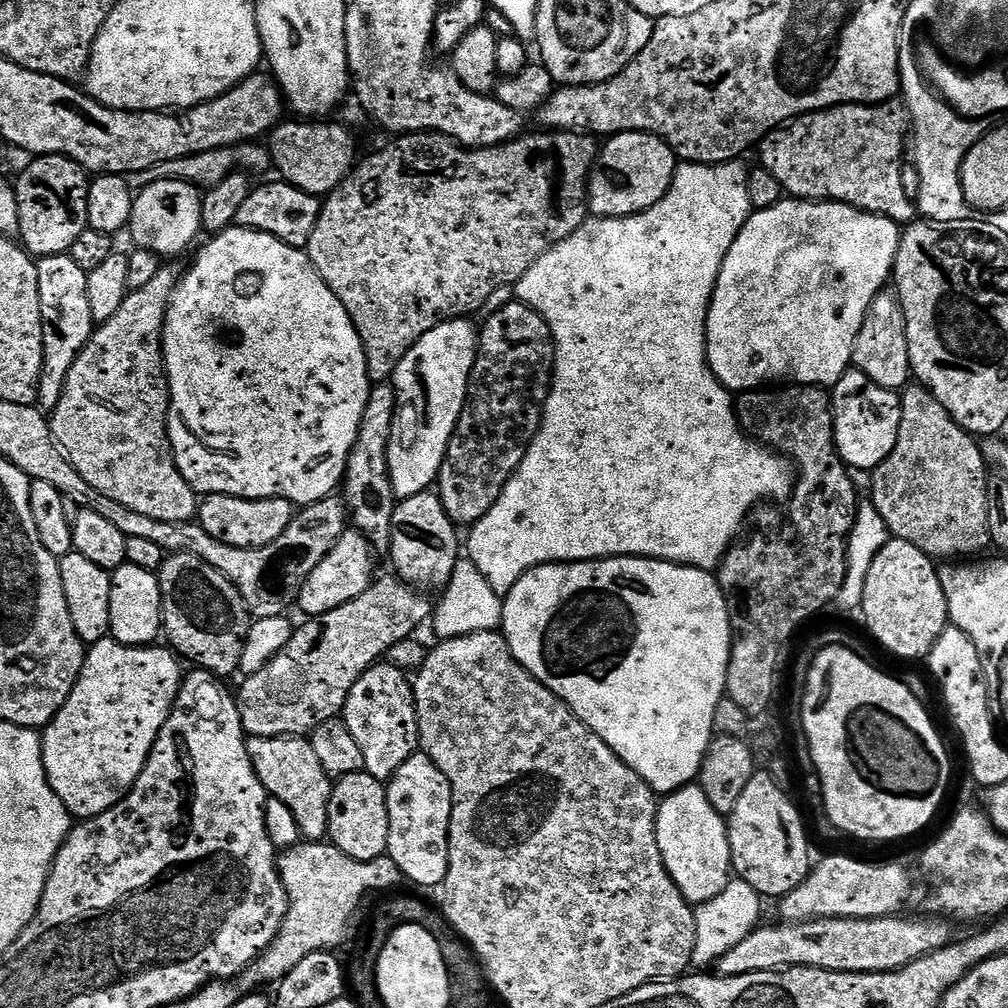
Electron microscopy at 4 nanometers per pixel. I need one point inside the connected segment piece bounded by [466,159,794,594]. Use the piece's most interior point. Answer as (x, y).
(639, 453)

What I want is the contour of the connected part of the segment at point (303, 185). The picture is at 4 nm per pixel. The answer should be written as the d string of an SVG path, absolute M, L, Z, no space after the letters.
M291 119L278 123L267 137L266 149L271 156L271 167L284 175L281 176L283 183L293 184L311 196L327 198L356 167L356 140L351 130L340 124Z

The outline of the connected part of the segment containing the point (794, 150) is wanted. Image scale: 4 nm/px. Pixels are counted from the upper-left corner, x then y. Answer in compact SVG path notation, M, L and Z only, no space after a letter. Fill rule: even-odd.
M891 103L887 104L843 104L842 106L834 106L827 108L821 112L808 112L804 116L797 116L795 120L788 121L787 124L776 128L769 132L758 145L758 153L760 152L759 163L766 170L770 170L770 174L774 174L774 178L778 178L778 182L783 186L785 193L789 197L798 200L811 200L813 202L835 202L837 204L849 204L851 208L860 208L863 212L874 212L877 216L885 216L901 226L907 226L917 219L918 208L908 197L908 188L904 185L904 168L900 163L904 160L904 132L906 136L906 116L903 111L900 112Z

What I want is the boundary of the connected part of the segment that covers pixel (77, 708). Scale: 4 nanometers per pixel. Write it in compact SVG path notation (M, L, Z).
M111 638L91 645L74 690L70 690L70 698L66 698L58 714L43 729L44 769L48 781L73 817L88 820L110 810L130 791L148 764L148 756L176 704L182 683L181 661L171 647L160 647L120 644Z

